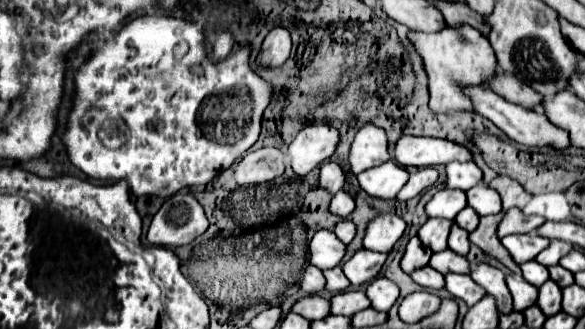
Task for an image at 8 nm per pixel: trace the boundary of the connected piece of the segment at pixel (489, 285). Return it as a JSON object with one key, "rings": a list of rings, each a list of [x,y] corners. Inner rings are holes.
{"rings":[[[470,263],[470,277],[486,289],[486,293],[494,295],[496,307],[500,313],[510,313],[512,311],[512,295],[506,287],[504,273],[498,267],[492,267],[488,263]]]}

